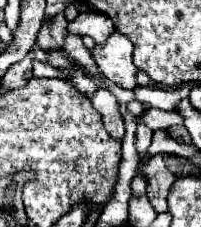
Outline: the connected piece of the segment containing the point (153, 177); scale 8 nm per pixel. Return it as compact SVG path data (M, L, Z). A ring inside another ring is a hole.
M156 154L144 168L144 174L148 180L146 196L154 210L168 210L166 192L168 192L170 184L176 180L176 176L168 168L168 160L170 160L170 154Z

